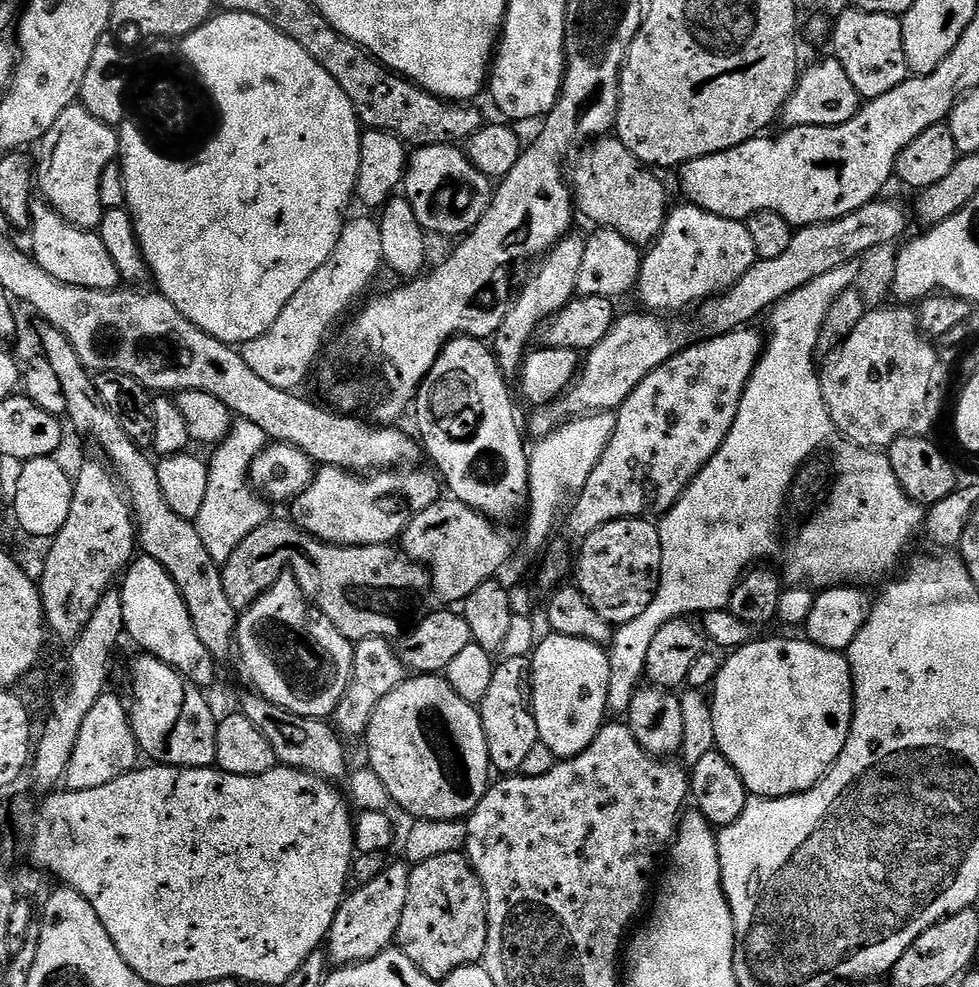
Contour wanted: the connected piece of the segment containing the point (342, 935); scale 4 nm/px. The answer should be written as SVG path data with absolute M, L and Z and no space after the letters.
M389 863L374 882L349 891L336 911L334 922L328 931L326 955L333 965L347 966L373 960L381 952L393 947L398 922L402 922L402 910L406 910L409 865Z

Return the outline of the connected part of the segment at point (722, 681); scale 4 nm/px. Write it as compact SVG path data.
M757 638L750 644L744 644L741 648L731 653L729 660L725 659L720 665L720 672L716 676L716 683L710 692L710 703L713 712L714 734L716 735L715 747L738 770L742 782L748 787L749 793L756 798L777 800L779 796L797 796L799 792L810 790L821 778L830 771L836 763L838 754L846 746L846 738L850 734L852 725L852 671L848 665L848 657L843 652L826 650L817 644L811 644L807 638L800 640L763 640Z

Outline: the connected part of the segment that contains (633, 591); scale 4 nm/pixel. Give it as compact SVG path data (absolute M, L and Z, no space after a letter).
M637 518L635 520L615 520L579 541L580 553L574 556L574 576L576 572L575 587L587 598L590 606L606 618L606 622L619 626L626 622L634 622L650 602L654 602L654 594L658 590L660 571L662 570L662 542L660 541L659 527L651 519Z

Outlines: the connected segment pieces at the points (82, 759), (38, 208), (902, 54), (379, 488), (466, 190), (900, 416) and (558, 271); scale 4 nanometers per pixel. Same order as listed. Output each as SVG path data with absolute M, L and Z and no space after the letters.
M108 690L99 696L97 702L94 702L93 709L86 714L86 719L82 722L75 752L71 756L67 774L63 779L69 791L81 792L108 785L133 771L139 763L137 760L140 759L140 751L134 738L132 724L128 720L125 703L111 692Z
M36 202L32 205L32 248L30 255L50 278L58 278L58 282L70 286L82 286L90 290L110 292L121 287L118 266L114 266L114 258L102 246L99 231L76 228L68 224L51 208L47 202Z
M849 7L831 25L831 55L842 62L842 70L854 82L854 90L865 101L877 100L882 94L890 94L910 73L906 62L906 50L902 46L902 26L899 15L887 16L885 12L864 12Z
M412 466L407 470L381 470L361 478L340 468L321 467L310 487L291 501L290 519L297 528L327 544L392 544L399 541L415 516L441 499L441 481L431 471L422 469Z
M439 144L417 148L409 155L402 192L408 197L410 206L414 206L414 214L418 214L418 222L423 226L425 233L437 232L440 236L456 236L455 238L467 236L474 226L478 226L482 214L486 214L493 191L493 181L468 161L468 153L463 147L455 144Z
M911 307L876 308L865 311L854 334L834 351L827 353L819 369L822 398L828 407L832 427L860 450L886 450L903 436L927 437L932 428L932 383L936 380L937 349L920 331L920 318Z
M576 235L565 236L539 261L540 269L529 278L528 285L521 292L519 289L506 318L502 318L502 326L498 326L494 337L494 351L498 366L503 370L505 377L512 378L519 373L530 348L528 343L534 340L540 325L558 310L566 307L577 295L578 270L582 267L585 237Z

